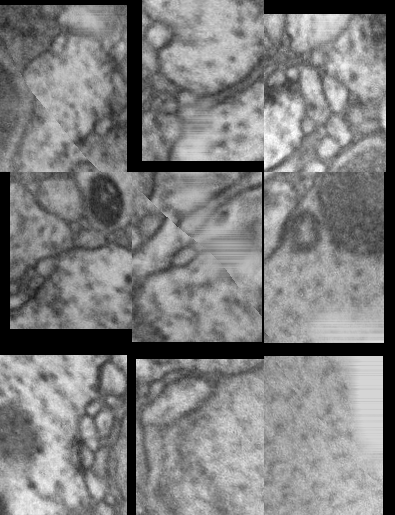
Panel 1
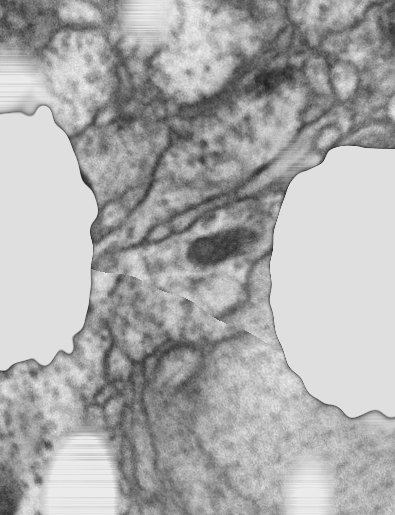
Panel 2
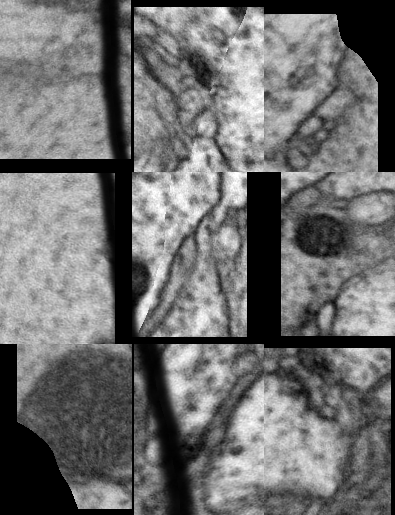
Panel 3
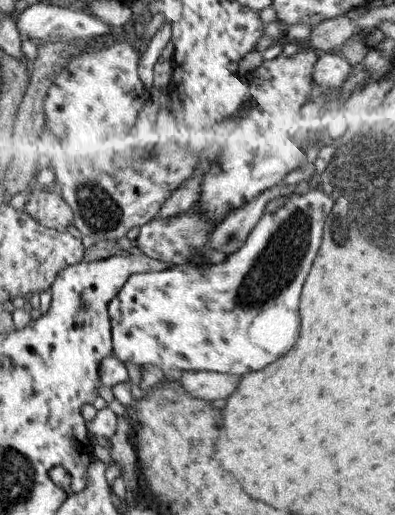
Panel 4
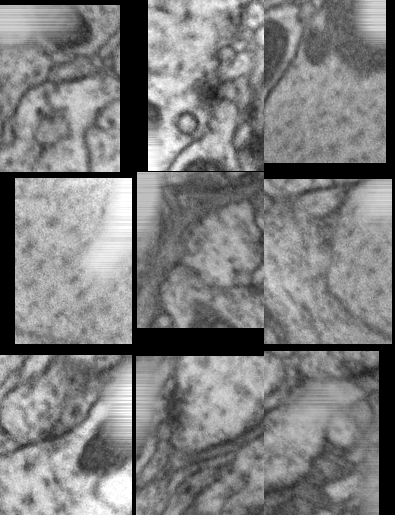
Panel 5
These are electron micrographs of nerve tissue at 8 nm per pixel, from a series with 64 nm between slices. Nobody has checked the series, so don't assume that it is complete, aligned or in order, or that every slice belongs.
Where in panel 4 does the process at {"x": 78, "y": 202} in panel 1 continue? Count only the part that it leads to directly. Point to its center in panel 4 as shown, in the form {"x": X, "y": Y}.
{"x": 47, "y": 208}

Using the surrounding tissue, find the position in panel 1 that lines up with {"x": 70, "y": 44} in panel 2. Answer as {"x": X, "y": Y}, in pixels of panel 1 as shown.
{"x": 70, "y": 49}

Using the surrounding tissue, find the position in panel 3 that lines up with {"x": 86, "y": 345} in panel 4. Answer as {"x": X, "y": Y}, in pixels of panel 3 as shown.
{"x": 242, "y": 131}

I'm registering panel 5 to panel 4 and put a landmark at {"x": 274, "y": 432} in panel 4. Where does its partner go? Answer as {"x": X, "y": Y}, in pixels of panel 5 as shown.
{"x": 379, "y": 257}

